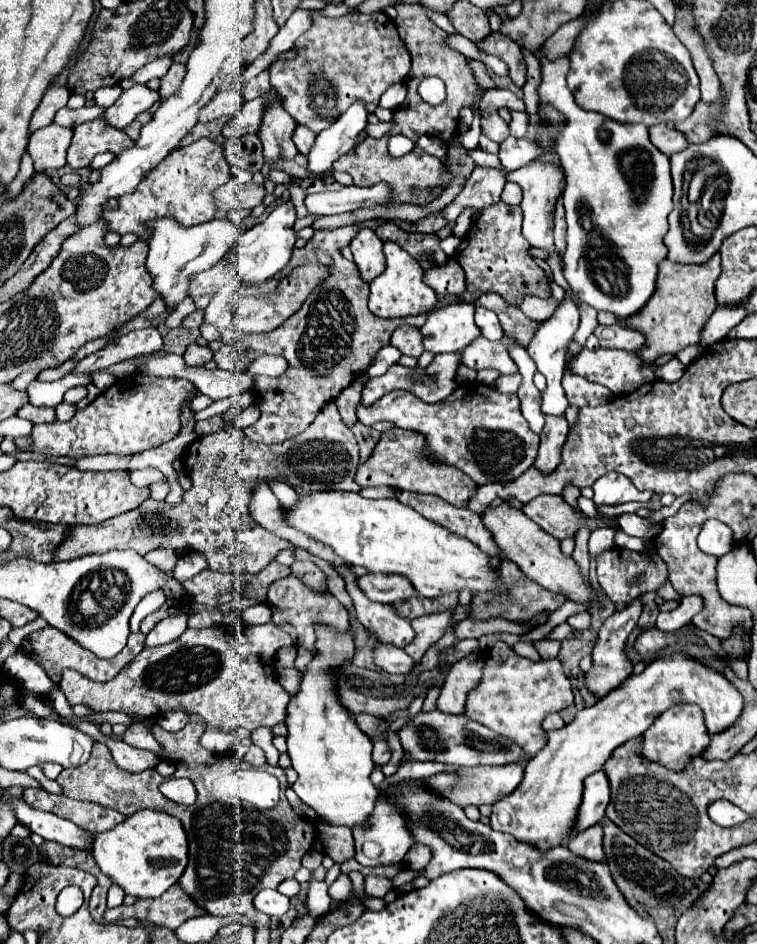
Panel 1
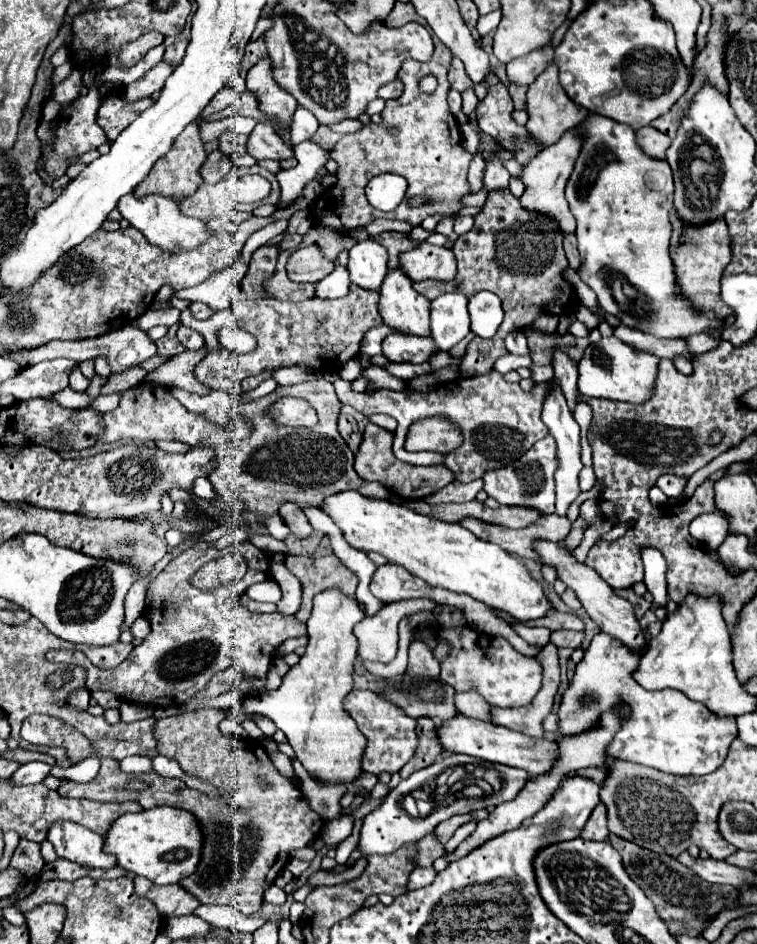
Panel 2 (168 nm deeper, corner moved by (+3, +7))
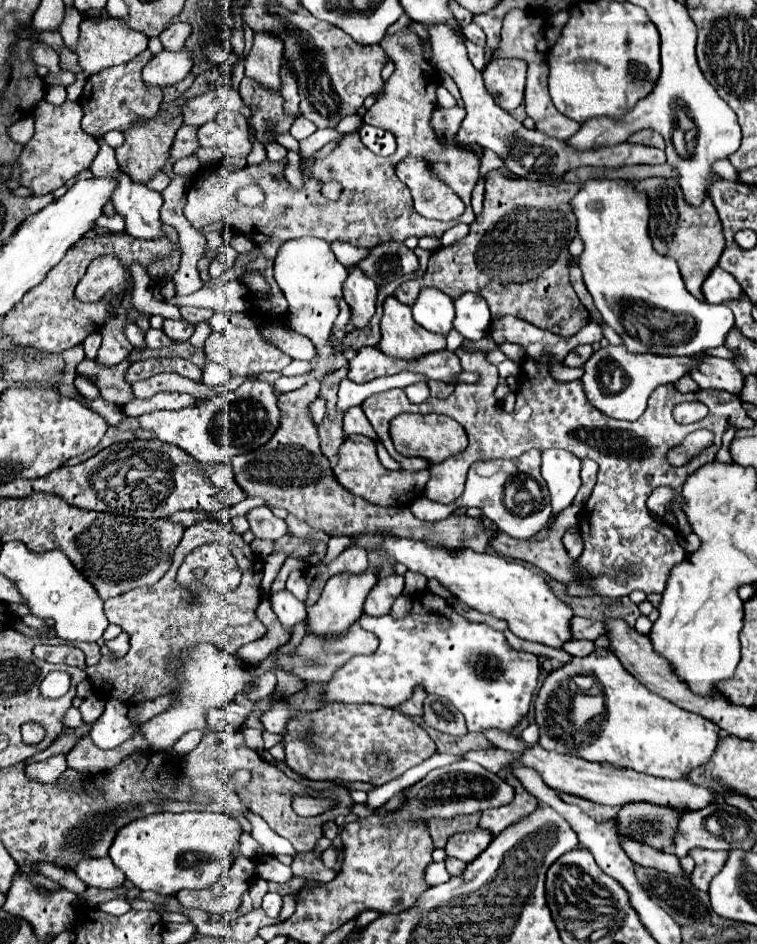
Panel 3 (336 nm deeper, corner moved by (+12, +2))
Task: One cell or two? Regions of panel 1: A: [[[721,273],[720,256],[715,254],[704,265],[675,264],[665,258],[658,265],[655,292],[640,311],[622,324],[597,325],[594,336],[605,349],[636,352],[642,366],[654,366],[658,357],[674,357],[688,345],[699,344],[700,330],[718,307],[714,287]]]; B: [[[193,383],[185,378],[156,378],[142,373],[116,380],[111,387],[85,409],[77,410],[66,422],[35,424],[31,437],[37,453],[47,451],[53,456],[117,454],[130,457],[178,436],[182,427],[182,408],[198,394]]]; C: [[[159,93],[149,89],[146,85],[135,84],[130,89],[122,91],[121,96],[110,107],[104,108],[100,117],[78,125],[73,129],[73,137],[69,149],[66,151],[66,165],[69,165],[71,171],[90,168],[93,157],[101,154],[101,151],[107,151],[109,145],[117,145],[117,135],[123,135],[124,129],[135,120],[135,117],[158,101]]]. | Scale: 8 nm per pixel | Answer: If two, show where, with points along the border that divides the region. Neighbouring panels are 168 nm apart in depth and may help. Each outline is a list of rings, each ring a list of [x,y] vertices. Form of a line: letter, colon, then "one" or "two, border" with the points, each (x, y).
A: two, border (621, 324), (636, 330), (644, 339), (644, 342), (636, 352)
B: one
C: two, border (98, 119), (101, 119), (109, 127), (123, 130)

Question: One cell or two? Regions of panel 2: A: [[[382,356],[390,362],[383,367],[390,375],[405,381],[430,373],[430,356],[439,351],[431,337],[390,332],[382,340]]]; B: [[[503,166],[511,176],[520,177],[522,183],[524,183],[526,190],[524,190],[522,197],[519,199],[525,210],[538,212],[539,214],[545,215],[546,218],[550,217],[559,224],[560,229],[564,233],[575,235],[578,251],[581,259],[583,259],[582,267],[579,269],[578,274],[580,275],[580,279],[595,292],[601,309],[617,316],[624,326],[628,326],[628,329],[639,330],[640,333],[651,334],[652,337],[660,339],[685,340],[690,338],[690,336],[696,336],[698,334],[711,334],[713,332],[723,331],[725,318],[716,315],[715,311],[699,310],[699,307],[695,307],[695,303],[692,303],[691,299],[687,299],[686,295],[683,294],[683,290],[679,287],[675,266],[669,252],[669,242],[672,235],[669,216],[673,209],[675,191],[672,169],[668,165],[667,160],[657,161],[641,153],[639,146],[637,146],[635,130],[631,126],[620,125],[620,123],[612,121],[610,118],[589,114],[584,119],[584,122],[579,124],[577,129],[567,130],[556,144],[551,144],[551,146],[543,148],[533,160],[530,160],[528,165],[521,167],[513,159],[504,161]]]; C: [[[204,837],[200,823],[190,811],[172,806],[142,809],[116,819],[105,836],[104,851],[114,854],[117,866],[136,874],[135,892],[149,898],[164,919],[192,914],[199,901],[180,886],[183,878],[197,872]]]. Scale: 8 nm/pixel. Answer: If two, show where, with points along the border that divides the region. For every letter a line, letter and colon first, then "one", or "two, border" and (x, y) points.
A: two, border (427, 362), (392, 361), (390, 363)
B: two, border (578, 128), (582, 139), (581, 149), (564, 188), (565, 200), (576, 222), (575, 234)
C: two, border (136, 876), (146, 877), (160, 885), (179, 883)

